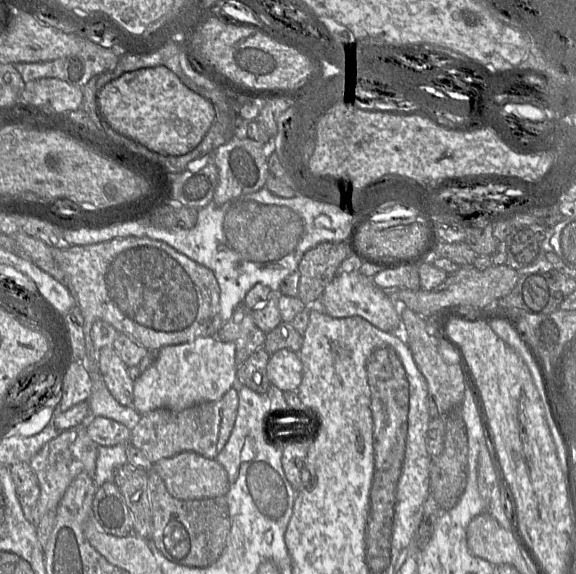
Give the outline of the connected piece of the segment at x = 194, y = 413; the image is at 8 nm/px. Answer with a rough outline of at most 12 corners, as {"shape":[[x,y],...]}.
{"shape":[[239,394],[141,415],[129,443],[153,464],[181,452],[216,459]]}

